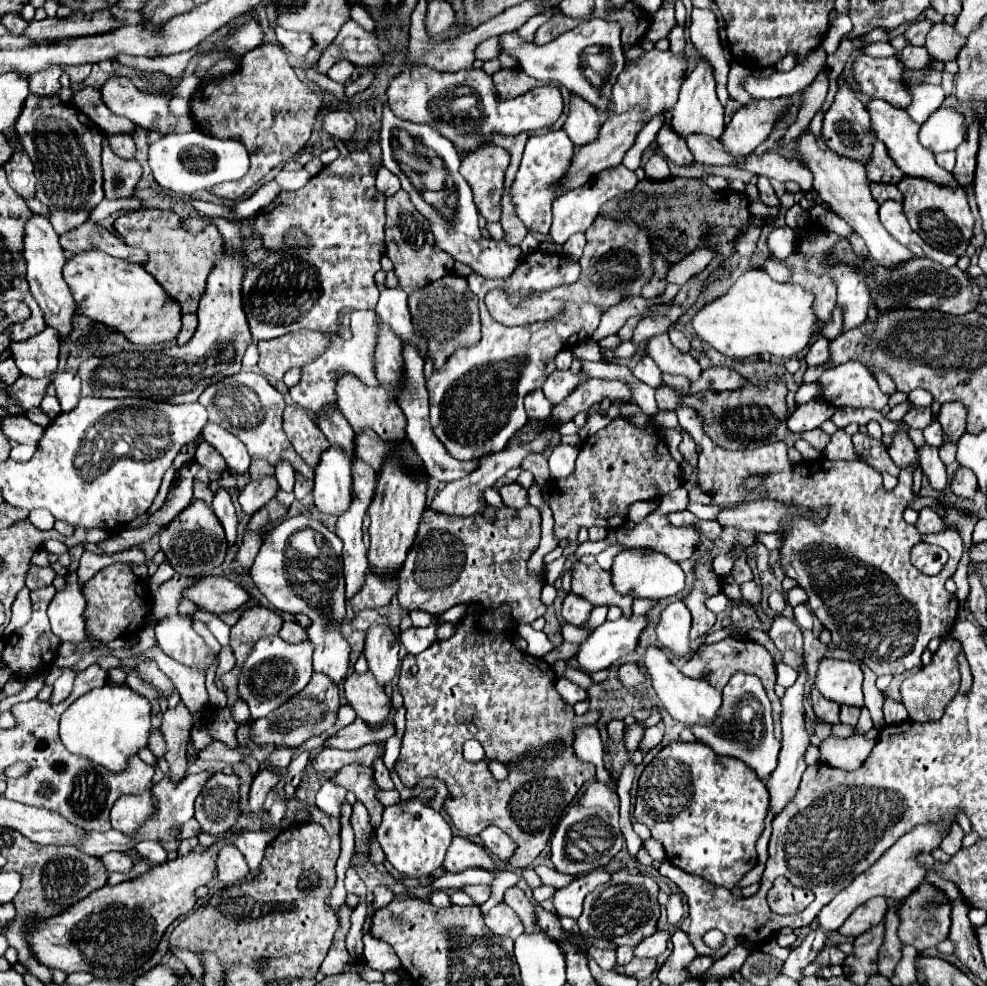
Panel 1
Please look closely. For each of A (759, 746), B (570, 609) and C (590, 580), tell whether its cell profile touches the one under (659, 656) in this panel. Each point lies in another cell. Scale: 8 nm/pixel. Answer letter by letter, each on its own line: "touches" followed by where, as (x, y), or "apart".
A: touches (714, 717)
B: apart
C: apart

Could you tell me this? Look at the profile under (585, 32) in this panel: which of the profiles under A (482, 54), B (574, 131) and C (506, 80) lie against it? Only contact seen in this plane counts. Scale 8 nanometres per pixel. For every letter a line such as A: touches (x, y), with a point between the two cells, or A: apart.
A: touches (501, 43)
B: touches (588, 102)
C: touches (530, 76)

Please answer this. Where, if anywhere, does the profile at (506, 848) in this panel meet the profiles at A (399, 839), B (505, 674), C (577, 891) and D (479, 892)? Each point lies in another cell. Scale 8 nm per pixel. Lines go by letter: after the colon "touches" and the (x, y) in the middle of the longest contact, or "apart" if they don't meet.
A: apart
B: touches (506, 834)
C: apart
D: apart

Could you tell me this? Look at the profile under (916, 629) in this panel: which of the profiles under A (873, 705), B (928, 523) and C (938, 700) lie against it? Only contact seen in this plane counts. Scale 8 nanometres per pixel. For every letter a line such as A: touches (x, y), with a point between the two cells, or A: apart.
A: touches (870, 669)
B: touches (928, 533)
C: touches (914, 670)

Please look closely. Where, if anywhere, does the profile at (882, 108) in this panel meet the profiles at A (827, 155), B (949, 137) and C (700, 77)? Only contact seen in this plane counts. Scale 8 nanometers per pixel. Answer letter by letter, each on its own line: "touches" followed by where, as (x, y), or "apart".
A: apart
B: touches (922, 144)
C: apart

